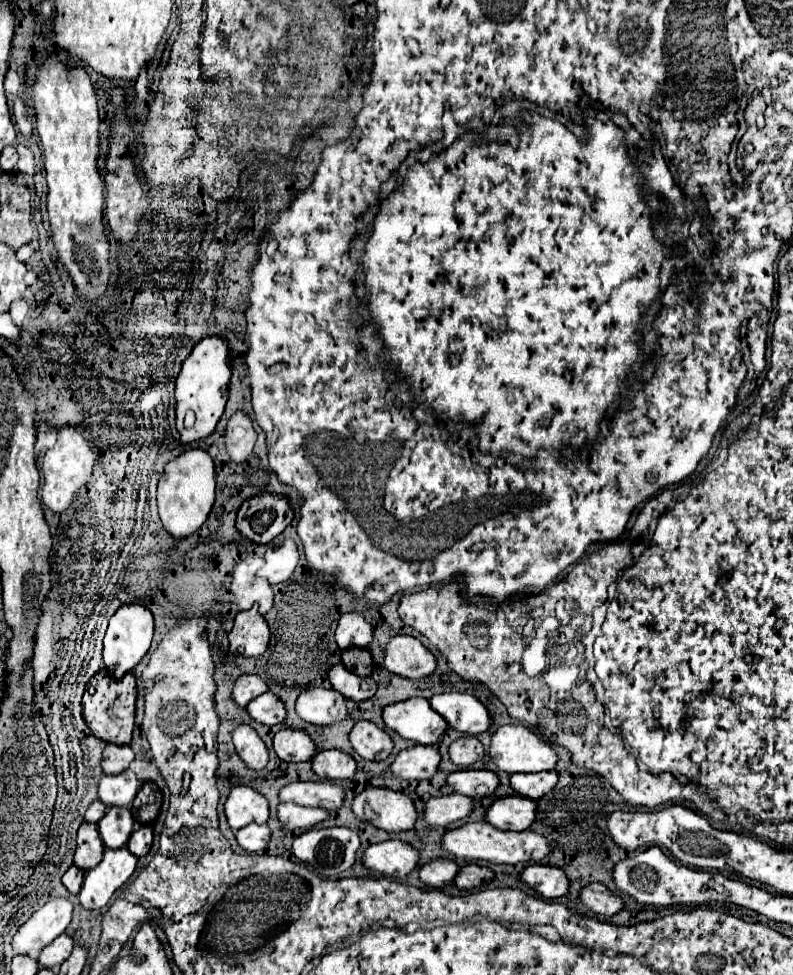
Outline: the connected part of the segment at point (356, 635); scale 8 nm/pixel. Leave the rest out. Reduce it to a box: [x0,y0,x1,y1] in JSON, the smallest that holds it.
[336,612,372,650]

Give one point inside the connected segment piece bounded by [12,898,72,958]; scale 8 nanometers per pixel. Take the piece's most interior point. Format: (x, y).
(46, 924)

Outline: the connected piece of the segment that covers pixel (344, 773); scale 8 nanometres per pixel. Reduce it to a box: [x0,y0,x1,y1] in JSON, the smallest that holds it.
[312,750,356,780]

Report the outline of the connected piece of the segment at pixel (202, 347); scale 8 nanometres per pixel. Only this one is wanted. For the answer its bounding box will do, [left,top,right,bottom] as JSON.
[176,336,230,444]

